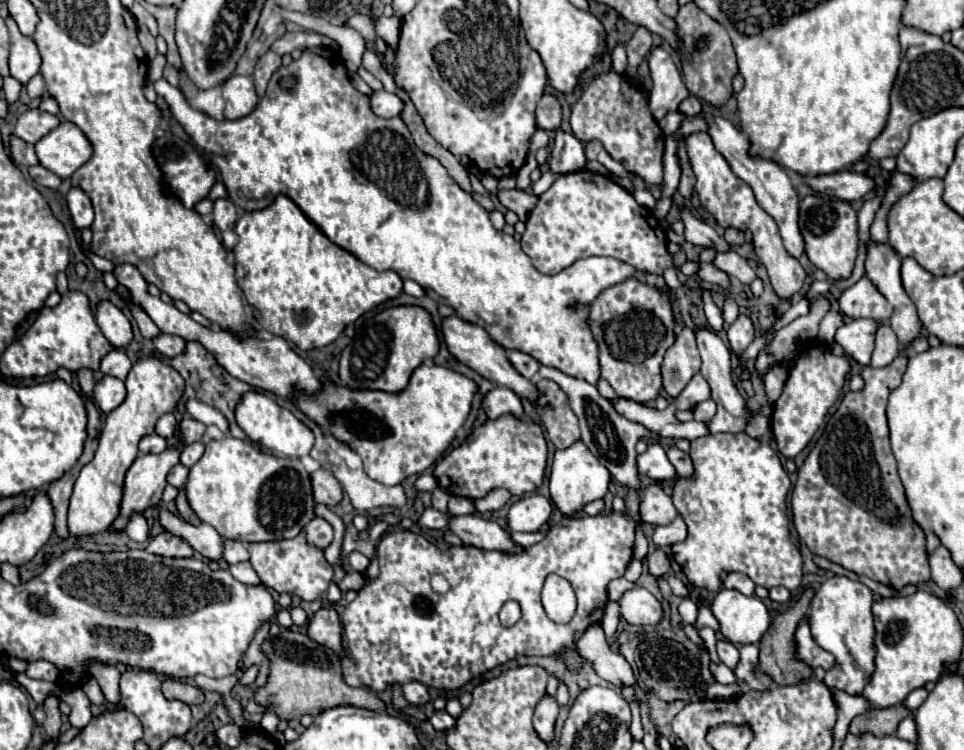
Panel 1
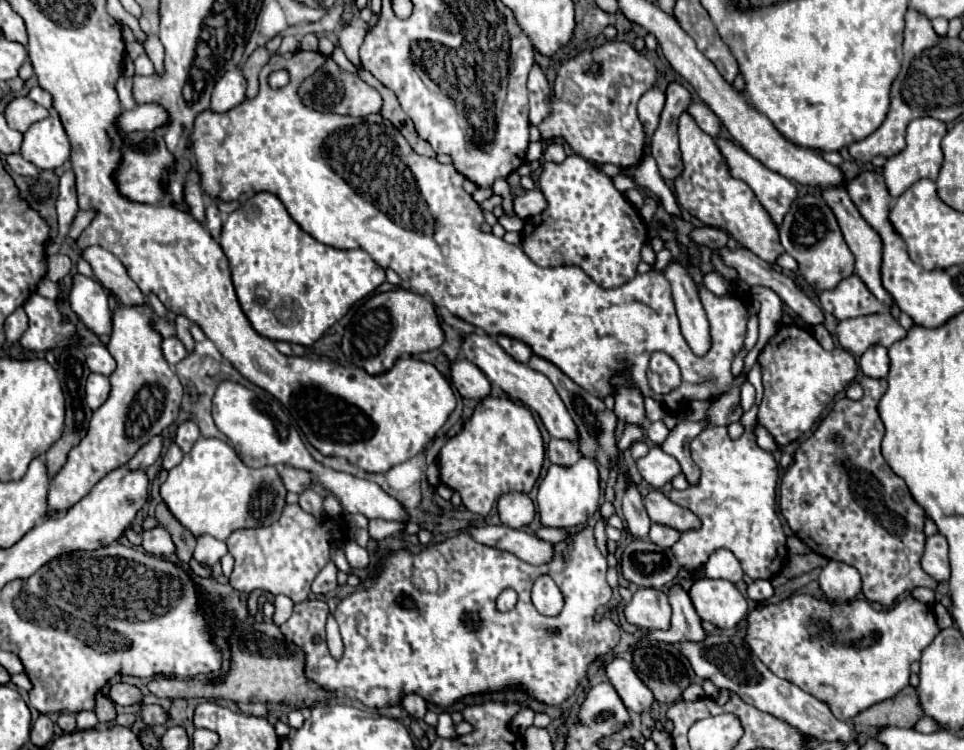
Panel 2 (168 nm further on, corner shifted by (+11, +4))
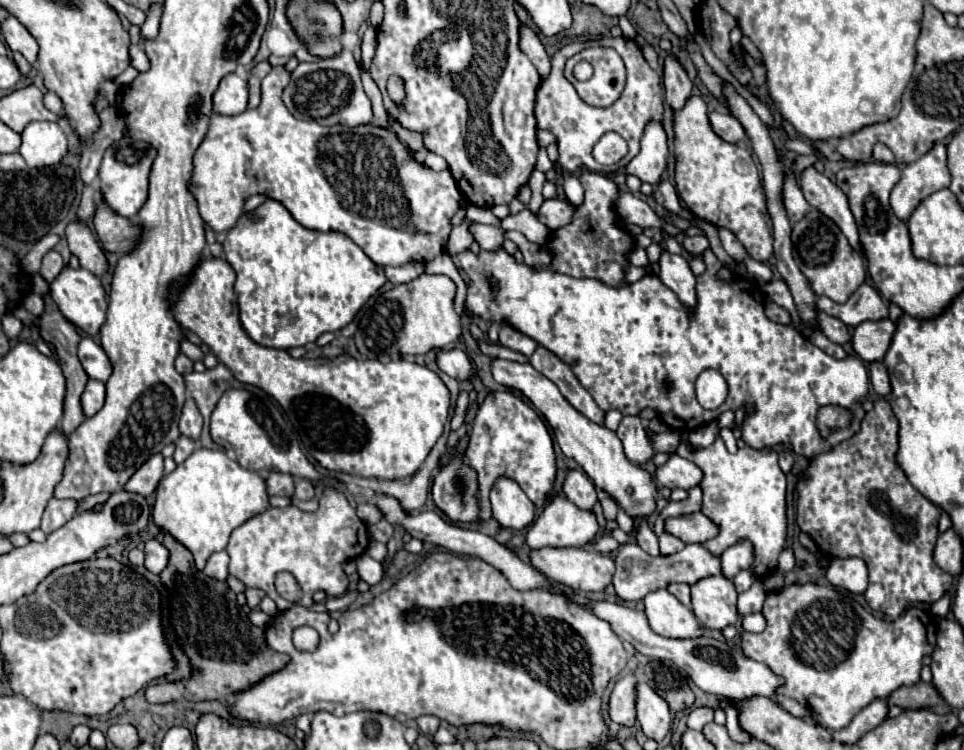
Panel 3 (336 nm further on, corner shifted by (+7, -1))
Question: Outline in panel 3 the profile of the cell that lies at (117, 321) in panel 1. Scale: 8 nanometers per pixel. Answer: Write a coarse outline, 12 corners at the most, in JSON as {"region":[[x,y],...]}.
{"region":[[66,266],[50,284],[58,310],[90,336],[106,320],[98,276]]}

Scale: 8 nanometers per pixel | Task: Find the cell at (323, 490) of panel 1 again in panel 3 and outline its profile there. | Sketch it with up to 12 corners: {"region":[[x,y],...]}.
{"region":[[282,472],[268,474],[270,496],[294,496],[296,482]]}

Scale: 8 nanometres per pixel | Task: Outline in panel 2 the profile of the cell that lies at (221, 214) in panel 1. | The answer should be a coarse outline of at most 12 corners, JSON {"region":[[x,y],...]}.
{"region":[[216,205],[206,209],[206,229],[220,239],[220,211]]}

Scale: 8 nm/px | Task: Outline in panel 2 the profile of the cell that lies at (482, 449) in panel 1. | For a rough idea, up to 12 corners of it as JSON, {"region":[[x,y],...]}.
{"region":[[482,399],[440,481],[488,515],[530,493],[544,447],[528,407]]}

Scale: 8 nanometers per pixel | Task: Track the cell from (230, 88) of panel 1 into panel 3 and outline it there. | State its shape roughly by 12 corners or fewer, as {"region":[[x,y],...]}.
{"region":[[230,74],[214,94],[216,114],[248,106],[246,80]]}

